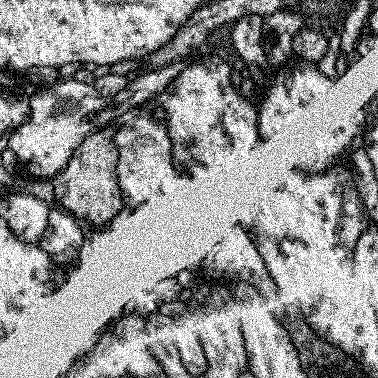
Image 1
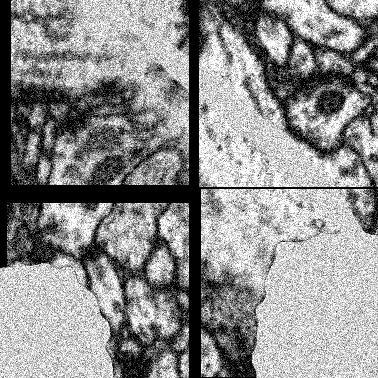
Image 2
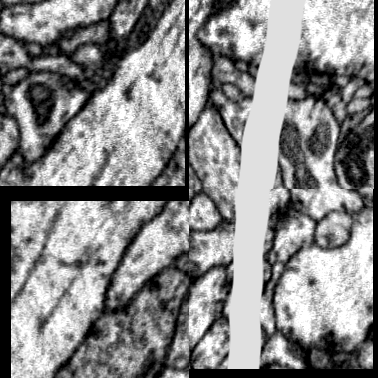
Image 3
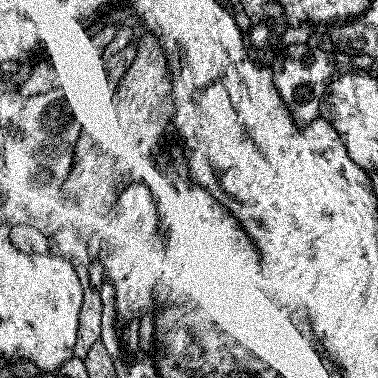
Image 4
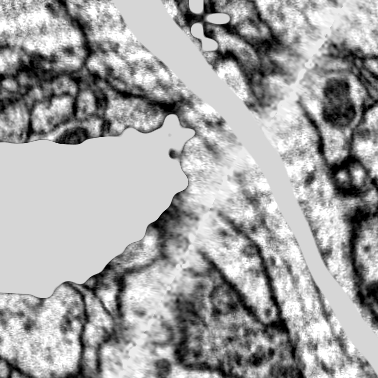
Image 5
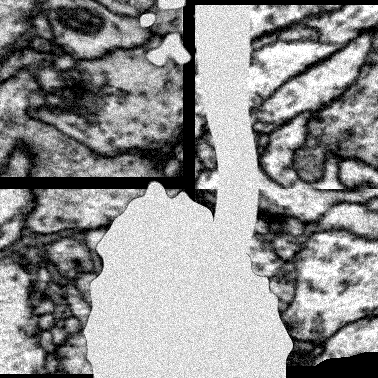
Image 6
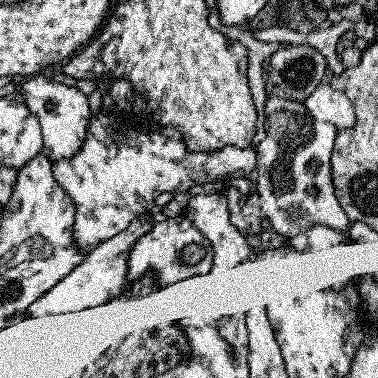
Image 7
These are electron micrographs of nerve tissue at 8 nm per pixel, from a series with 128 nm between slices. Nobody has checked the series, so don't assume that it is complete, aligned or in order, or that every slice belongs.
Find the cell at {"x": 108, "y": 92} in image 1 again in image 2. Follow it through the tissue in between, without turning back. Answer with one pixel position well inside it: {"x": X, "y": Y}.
{"x": 144, "y": 121}

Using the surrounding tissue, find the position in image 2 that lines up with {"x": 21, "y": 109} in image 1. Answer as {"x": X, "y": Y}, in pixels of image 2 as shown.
{"x": 53, "y": 141}

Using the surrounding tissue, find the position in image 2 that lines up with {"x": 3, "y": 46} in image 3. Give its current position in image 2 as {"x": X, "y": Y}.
{"x": 377, "y": 56}

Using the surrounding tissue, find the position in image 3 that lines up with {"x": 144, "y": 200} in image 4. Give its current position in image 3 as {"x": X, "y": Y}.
{"x": 196, "y": 200}

